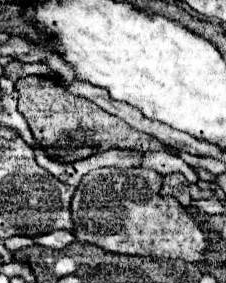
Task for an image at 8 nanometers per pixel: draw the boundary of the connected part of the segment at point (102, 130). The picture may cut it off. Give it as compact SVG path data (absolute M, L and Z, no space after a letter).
M24 76L24 78L20 78L16 82L16 90L20 94L20 98L18 98L18 110L26 118L28 126L32 130L34 140L42 146L42 150L46 152L46 156L50 156L52 160L58 160L60 164L72 164L72 162L84 160L84 158L88 158L92 154L106 152L110 148L126 148L126 150L164 150L166 148L154 136L130 128L124 120L118 120L116 116L110 116L108 112L104 112L102 108L98 108L94 102L86 100L84 96L70 94L56 78L48 78L48 76Z

